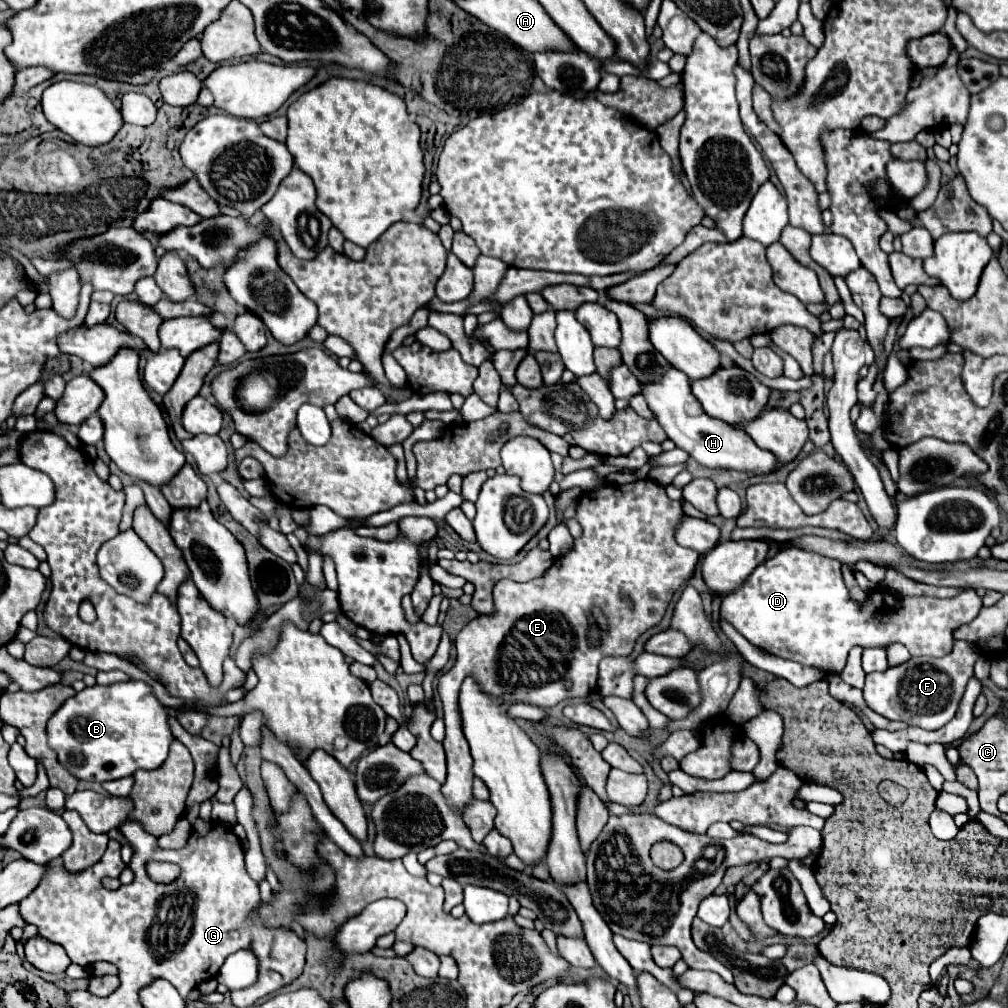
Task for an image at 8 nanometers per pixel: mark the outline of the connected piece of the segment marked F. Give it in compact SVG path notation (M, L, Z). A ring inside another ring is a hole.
M955 641L951 653L941 659L935 657L911 657L907 663L889 667L883 673L867 675L863 695L867 705L893 721L905 721L923 729L939 729L957 713L965 685L973 675L977 661L977 649L969 641Z

